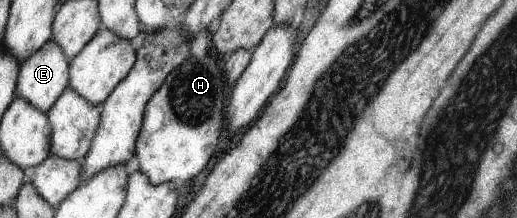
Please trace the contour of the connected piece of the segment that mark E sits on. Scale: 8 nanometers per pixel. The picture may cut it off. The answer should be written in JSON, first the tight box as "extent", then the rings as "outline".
{"extent":[17,40,69,113],"outline":[[[50,40],[44,47],[21,62],[20,76],[17,79],[17,97],[24,97],[42,112],[47,113],[69,86],[69,61],[63,48]]]}

